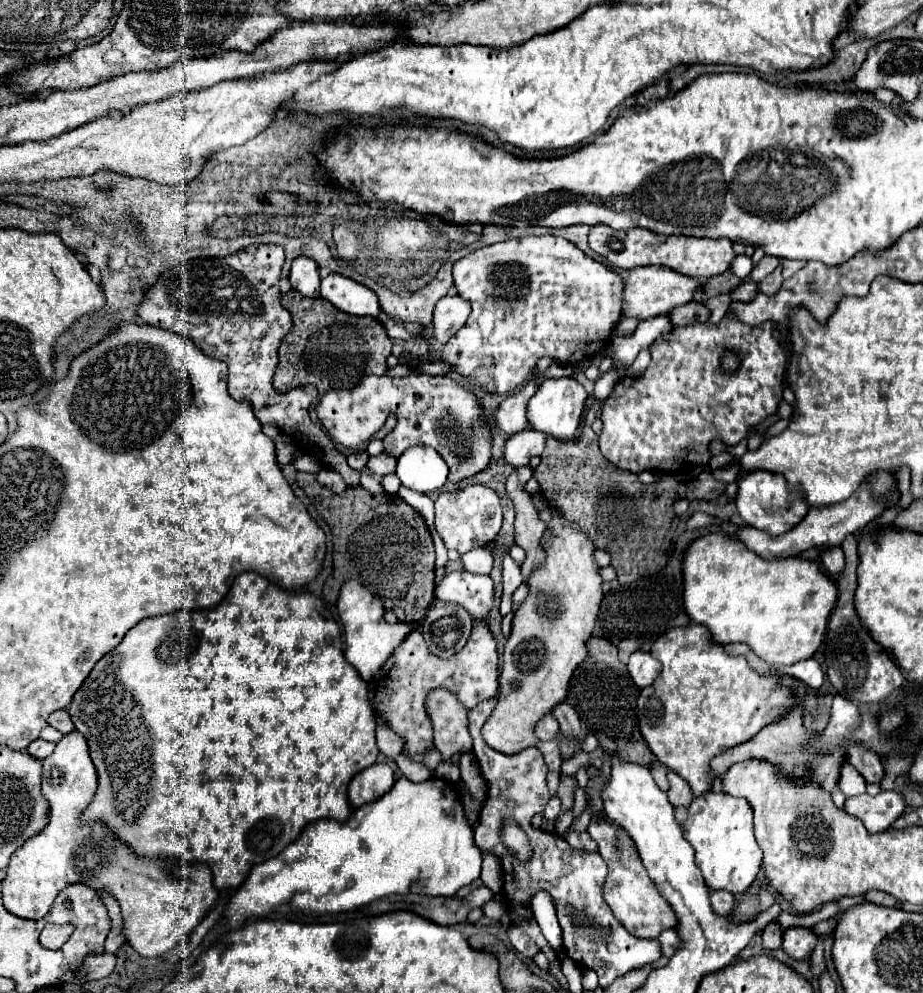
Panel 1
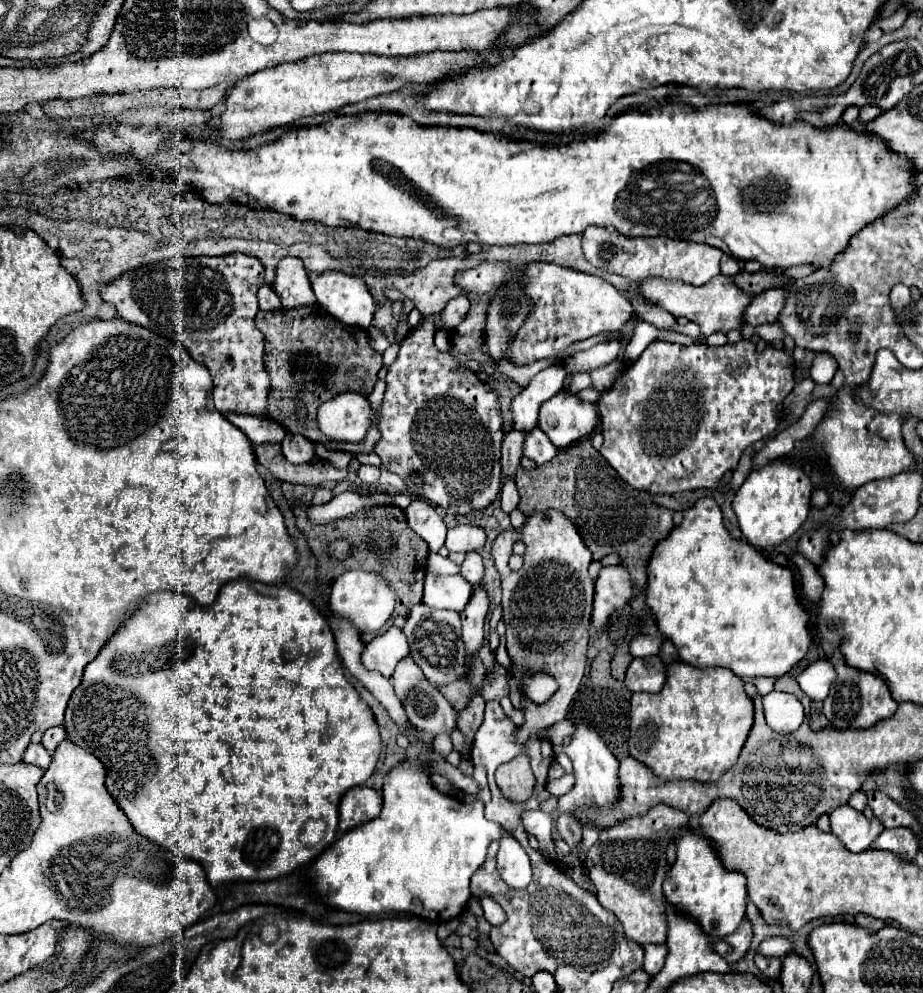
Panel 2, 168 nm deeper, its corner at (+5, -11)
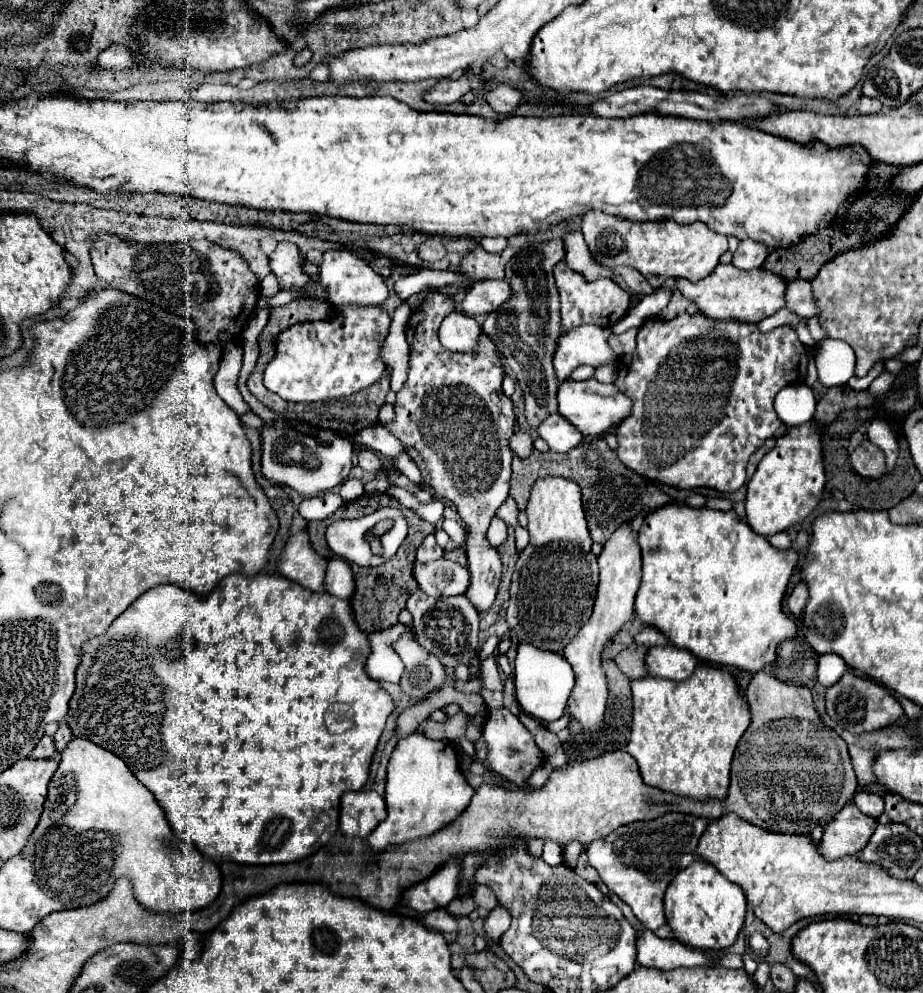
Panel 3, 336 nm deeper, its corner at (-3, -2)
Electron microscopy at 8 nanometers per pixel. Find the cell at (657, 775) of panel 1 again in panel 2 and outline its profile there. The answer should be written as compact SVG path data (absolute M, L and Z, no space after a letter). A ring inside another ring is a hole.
M654 806L646 816L630 818L614 828L600 832L598 842L586 856L586 870L594 886L598 888L598 902L606 906L622 922L630 940L644 944L664 944L668 936L662 882L668 872L666 850L670 842L676 842L690 828L688 814L670 808Z

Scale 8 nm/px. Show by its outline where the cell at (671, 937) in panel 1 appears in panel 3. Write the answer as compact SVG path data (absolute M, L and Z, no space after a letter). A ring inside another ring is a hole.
M646 931L636 941L638 963L656 969L676 969L676 967L698 967L698 965L718 965L718 967L742 967L740 955L724 953L718 961L710 959L704 951L696 951L676 939L660 939L652 931Z

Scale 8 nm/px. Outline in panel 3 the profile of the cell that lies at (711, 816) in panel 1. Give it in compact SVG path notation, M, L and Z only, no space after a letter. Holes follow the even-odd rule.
M696 857L694 863L682 869L668 885L664 909L668 925L674 929L678 941L692 945L696 949L718 951L730 947L736 941L746 917L746 895L740 885L728 881L708 861Z

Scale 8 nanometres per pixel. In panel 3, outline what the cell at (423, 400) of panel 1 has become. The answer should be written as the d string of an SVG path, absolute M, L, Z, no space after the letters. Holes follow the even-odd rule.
M436 291L428 293L424 303L416 313L412 313L406 337L410 345L410 367L408 367L408 379L404 387L396 393L396 417L392 423L386 425L386 429L400 439L404 451L412 457L412 461L418 465L422 473L422 483L430 487L432 495L436 499L444 497L450 503L456 505L458 515L468 527L468 569L472 573L472 581L468 587L466 597L478 611L488 611L496 599L500 575L502 575L502 561L496 549L492 549L486 541L486 529L496 515L498 507L508 499L510 491L510 463L512 463L512 451L510 451L510 437L514 433L514 407L510 397L502 391L502 363L498 359L498 351L492 345L492 341L482 333L478 341L476 353L452 353L446 351L438 341L438 327L442 319L454 311L454 301L450 297L444 297Z

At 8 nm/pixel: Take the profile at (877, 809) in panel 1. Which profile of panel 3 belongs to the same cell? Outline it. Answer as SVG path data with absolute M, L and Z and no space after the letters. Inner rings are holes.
M854 803L840 809L832 821L826 825L824 837L820 841L820 853L826 859L838 859L844 855L856 855L872 837L878 821L864 815Z

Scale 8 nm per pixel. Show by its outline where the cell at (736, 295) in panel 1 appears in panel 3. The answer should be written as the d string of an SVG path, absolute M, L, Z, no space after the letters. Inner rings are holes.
M788 281L786 291L784 291L784 299L786 299L786 309L790 309L792 313L796 313L800 317L814 317L816 315L816 307L812 305L808 281Z

